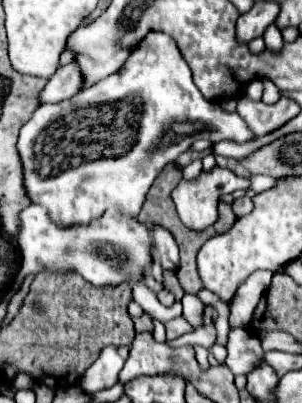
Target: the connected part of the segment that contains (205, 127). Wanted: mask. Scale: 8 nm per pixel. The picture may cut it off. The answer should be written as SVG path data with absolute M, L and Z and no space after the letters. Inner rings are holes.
M152 30L142 38L116 74L60 104L38 106L32 118L22 126L16 148L22 160L24 188L30 202L44 206L58 226L70 228L90 224L110 208L120 208L136 218L146 202L152 182L162 168L170 162L176 162L176 158L200 138L210 142L220 142L222 138L246 142L254 138L254 134L238 114L226 114L218 104L214 106L202 96L176 40L166 32Z

